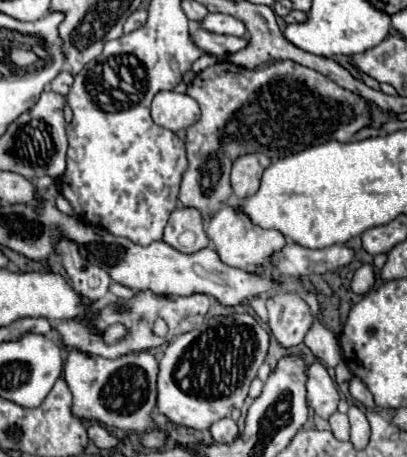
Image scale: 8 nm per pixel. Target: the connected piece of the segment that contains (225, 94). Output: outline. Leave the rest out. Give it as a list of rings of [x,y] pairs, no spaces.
[[[229,61],[215,63],[201,71],[189,85],[187,95],[193,97],[201,107],[199,123],[187,129],[187,159],[189,167],[181,181],[179,201],[183,207],[195,207],[203,217],[213,217],[223,205],[227,205],[233,197],[233,189],[229,185],[229,173],[233,161],[241,155],[263,153],[273,163],[281,157],[289,157],[309,145],[321,145],[325,141],[351,141],[353,135],[371,123],[369,105],[365,99],[341,89],[325,75],[297,65],[295,61],[277,61],[265,69],[243,69]]]

